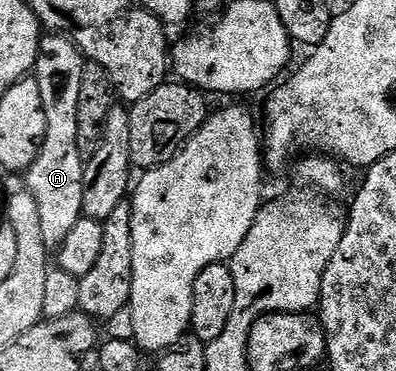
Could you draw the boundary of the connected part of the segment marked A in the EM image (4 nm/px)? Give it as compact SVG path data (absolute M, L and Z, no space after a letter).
M48 32L41 37L38 48L38 60L34 77L42 92L42 108L46 108L46 136L40 145L38 156L34 164L26 171L28 183L26 189L34 196L38 204L38 220L42 224L42 240L50 252L60 249L62 240L74 229L74 224L84 217L84 205L82 196L84 195L84 167L86 160L78 152L78 95L82 88L82 72L86 59L72 39L55 32Z

